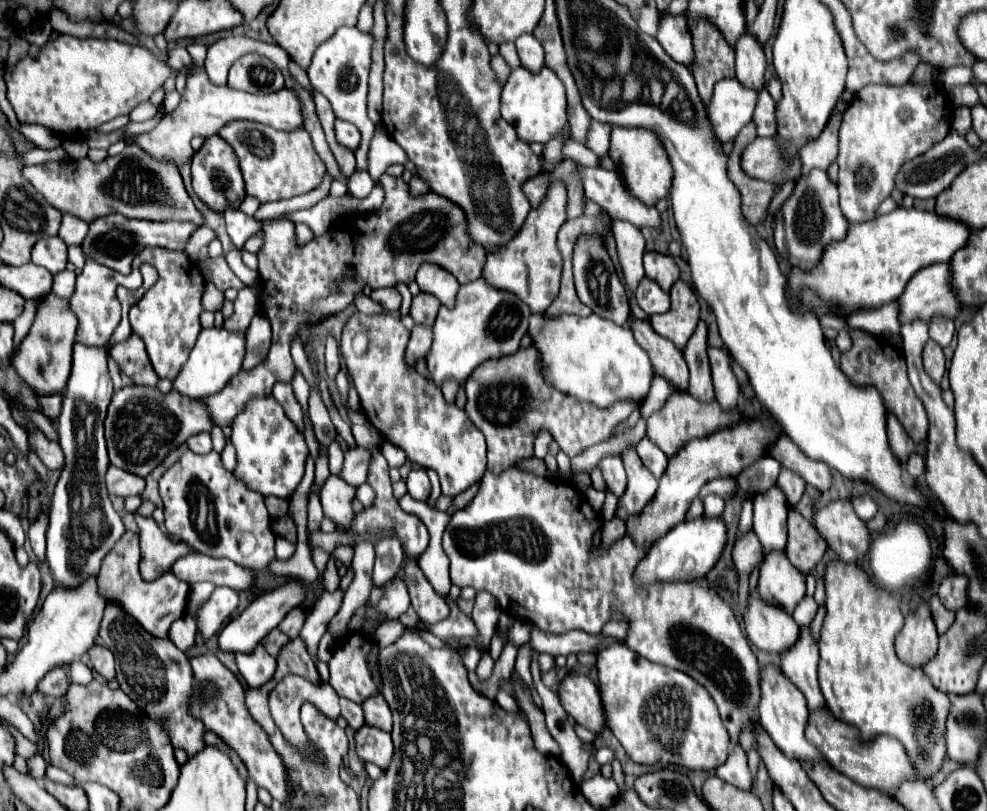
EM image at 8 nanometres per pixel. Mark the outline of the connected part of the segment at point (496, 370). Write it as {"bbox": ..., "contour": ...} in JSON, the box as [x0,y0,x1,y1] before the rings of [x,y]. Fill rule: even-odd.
{"bbox":[465,346,639,472],"contour":[[[529,346],[525,350],[515,352],[513,356],[487,360],[479,368],[475,368],[471,376],[465,380],[465,412],[487,440],[487,468],[491,472],[499,472],[501,468],[505,468],[505,464],[509,464],[509,460],[533,456],[533,440],[539,428],[549,430],[549,434],[557,440],[561,450],[569,458],[573,458],[581,454],[585,448],[609,440],[617,426],[617,420],[625,422],[631,416],[631,412],[639,406],[639,402],[633,400],[613,404],[609,408],[597,408],[585,402],[579,404],[577,400],[561,396],[557,390],[549,388],[539,376],[541,370],[537,366],[537,350]],[[573,406],[581,406],[579,418],[573,416]]]}

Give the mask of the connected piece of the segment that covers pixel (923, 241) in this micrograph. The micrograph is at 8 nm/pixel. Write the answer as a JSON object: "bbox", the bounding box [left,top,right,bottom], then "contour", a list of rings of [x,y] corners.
{"bbox":[789,208,971,314],"contour":[[[897,208],[885,216],[849,224],[849,232],[841,244],[833,244],[821,264],[805,276],[791,268],[789,274],[789,294],[797,296],[797,284],[809,284],[817,288],[825,300],[837,300],[845,312],[853,314],[857,310],[881,308],[883,304],[899,298],[915,272],[931,264],[949,262],[957,250],[967,246],[971,230],[957,218],[941,216],[937,212],[927,212],[919,208]]]}

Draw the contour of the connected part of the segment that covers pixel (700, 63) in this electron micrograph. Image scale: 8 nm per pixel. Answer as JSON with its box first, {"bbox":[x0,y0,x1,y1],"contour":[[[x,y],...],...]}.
{"bbox":[691,24,735,102],"contour":[[[697,24],[697,28],[691,28],[691,34],[695,48],[691,72],[699,96],[705,102],[713,94],[715,82],[735,76],[735,52],[721,40],[721,36],[717,36],[715,28],[709,28],[709,24]]]}

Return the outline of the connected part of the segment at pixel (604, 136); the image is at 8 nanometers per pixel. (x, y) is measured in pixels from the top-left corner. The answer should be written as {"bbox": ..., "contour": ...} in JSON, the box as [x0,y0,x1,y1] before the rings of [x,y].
{"bbox":[585,120,611,156],"contour":[[[591,120],[585,146],[597,156],[607,156],[609,154],[609,134],[611,134],[611,124],[601,124],[601,122]]]}

